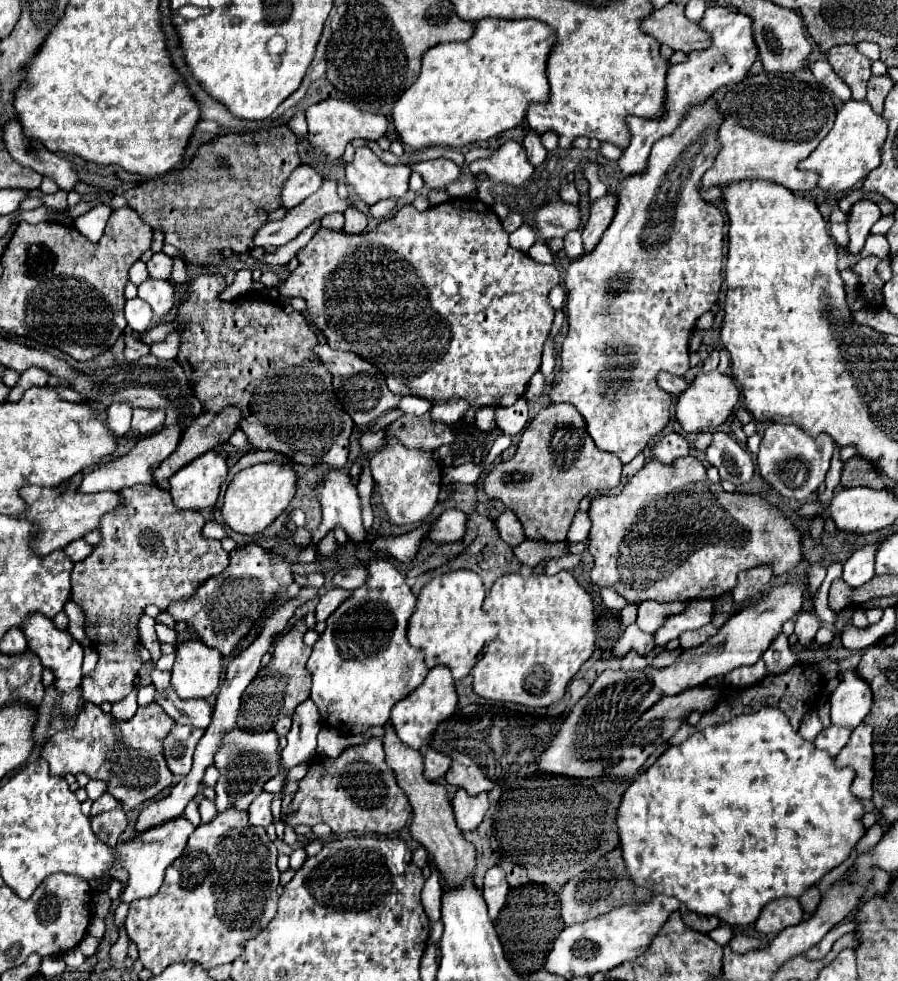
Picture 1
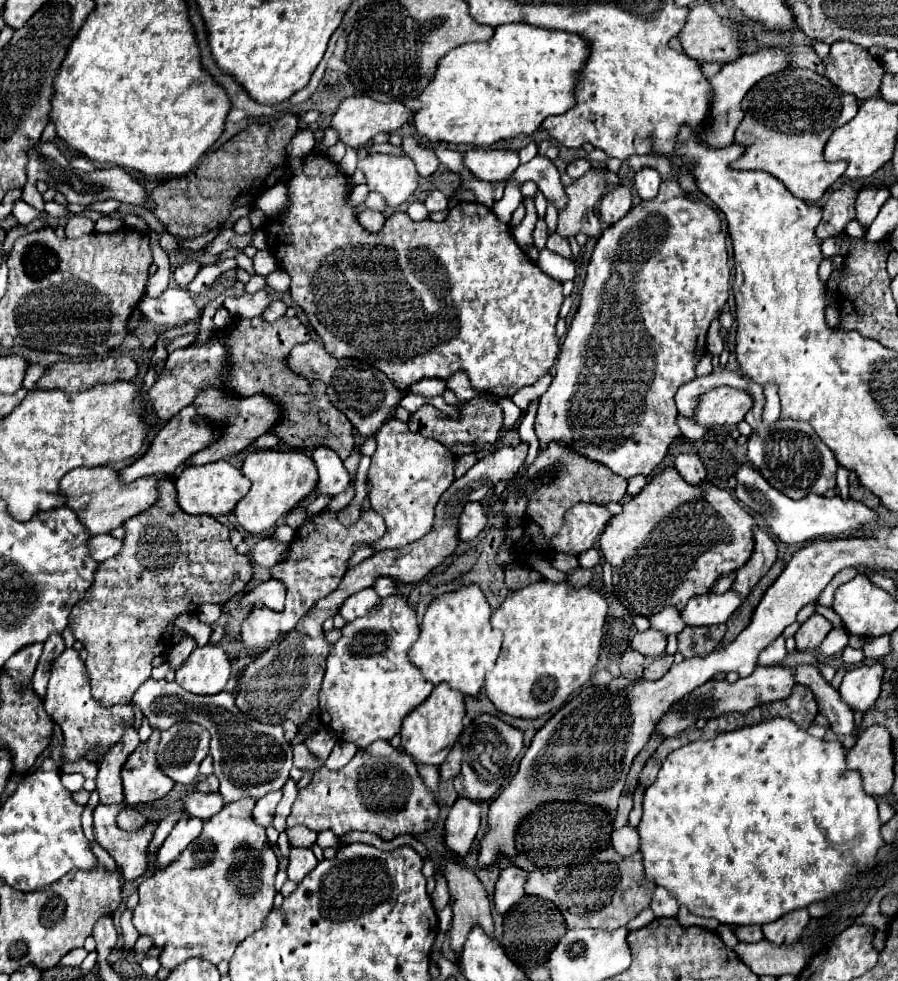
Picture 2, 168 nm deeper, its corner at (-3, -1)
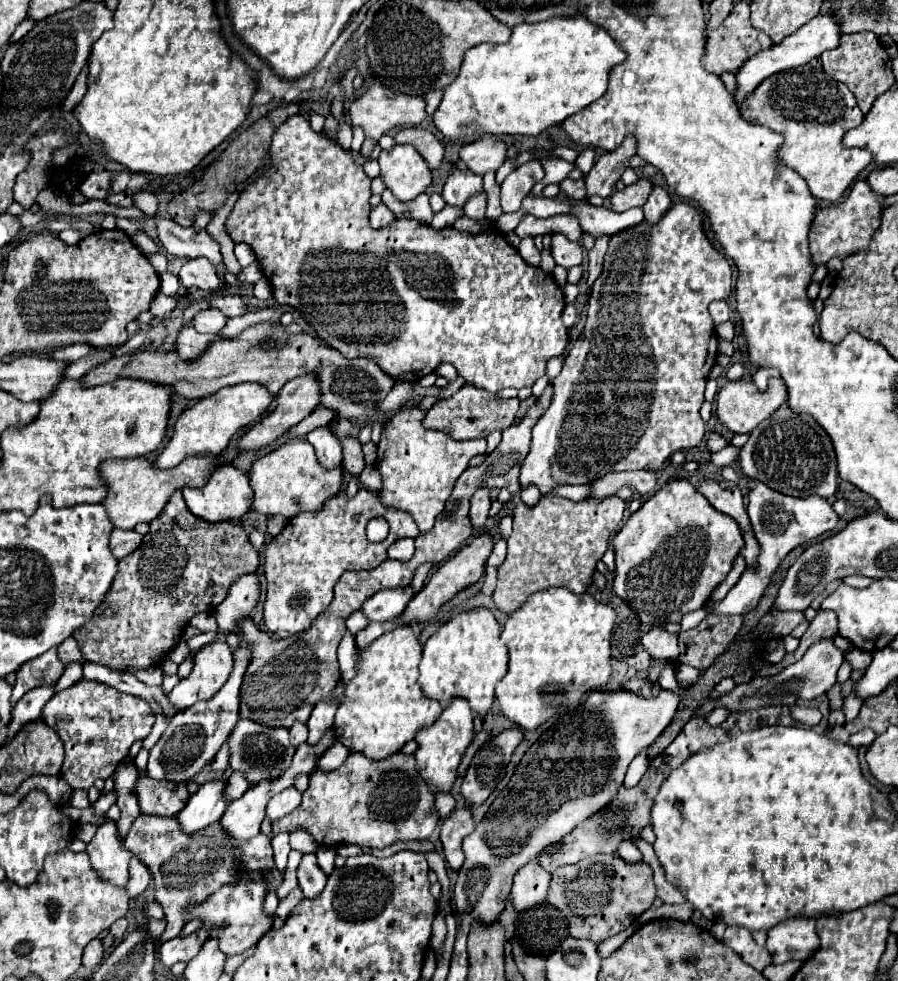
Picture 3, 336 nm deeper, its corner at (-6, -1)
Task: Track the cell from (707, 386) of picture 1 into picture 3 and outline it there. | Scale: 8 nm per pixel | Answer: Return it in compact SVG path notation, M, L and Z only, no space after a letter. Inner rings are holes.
M736 380L720 388L716 400L716 418L732 432L752 432L762 420L766 420L774 410L786 402L786 386L782 380L772 380L766 392L760 392L752 382Z

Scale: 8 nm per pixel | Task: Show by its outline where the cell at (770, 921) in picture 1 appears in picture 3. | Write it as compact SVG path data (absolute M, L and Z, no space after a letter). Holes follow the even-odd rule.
M796 916L794 920L784 920L768 932L766 948L774 964L784 964L790 960L806 960L820 948L820 938L814 930L814 918Z

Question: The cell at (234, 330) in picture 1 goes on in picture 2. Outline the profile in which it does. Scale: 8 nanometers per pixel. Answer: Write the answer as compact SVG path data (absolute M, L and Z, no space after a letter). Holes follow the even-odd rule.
M283 316L275 322L265 322L263 318L251 318L251 320L233 318L233 322L217 334L229 352L227 380L223 380L225 386L239 396L267 394L281 404L283 418L271 432L275 432L291 448L299 448L307 454L313 452L313 448L319 444L335 450L341 460L345 460L353 452L355 448L351 432L353 426L347 420L347 416L343 416L343 412L339 412L329 402L325 386L319 382L309 384L307 380L295 376L285 366L285 358L289 356L291 348L311 338L309 330L299 322L297 316L295 318Z

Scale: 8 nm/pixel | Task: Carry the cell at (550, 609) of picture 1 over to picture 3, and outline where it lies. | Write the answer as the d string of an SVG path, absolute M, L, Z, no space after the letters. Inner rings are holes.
M546 588L542 592L532 594L514 614L508 616L504 624L504 638L508 646L508 672L496 684L496 700L500 704L500 712L516 722L524 730L534 730L552 718L558 708L572 706L580 702L588 690L600 688L610 678L610 634L616 620L614 608L608 604L596 602L592 594L574 594L566 588Z

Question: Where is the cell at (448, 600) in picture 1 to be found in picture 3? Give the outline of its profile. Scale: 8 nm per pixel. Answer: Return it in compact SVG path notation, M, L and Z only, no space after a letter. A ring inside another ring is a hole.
M472 608L452 616L444 622L424 644L420 658L420 686L428 698L438 700L442 706L452 696L466 698L470 708L484 716L494 702L494 686L508 670L508 648L500 640L500 624L492 610Z

